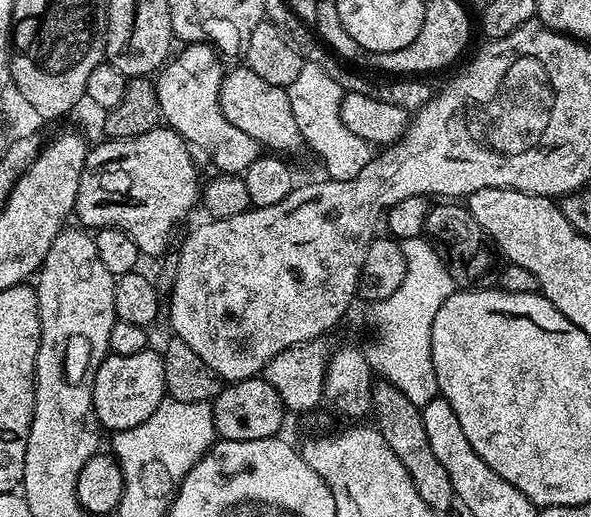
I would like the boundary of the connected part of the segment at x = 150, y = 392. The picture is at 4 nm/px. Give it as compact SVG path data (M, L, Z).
M147 348L144 352L136 352L136 356L109 353L96 372L94 411L103 431L117 432L136 428L136 424L144 424L144 420L148 420L148 416L156 412L158 405L166 397L164 364L157 349Z

